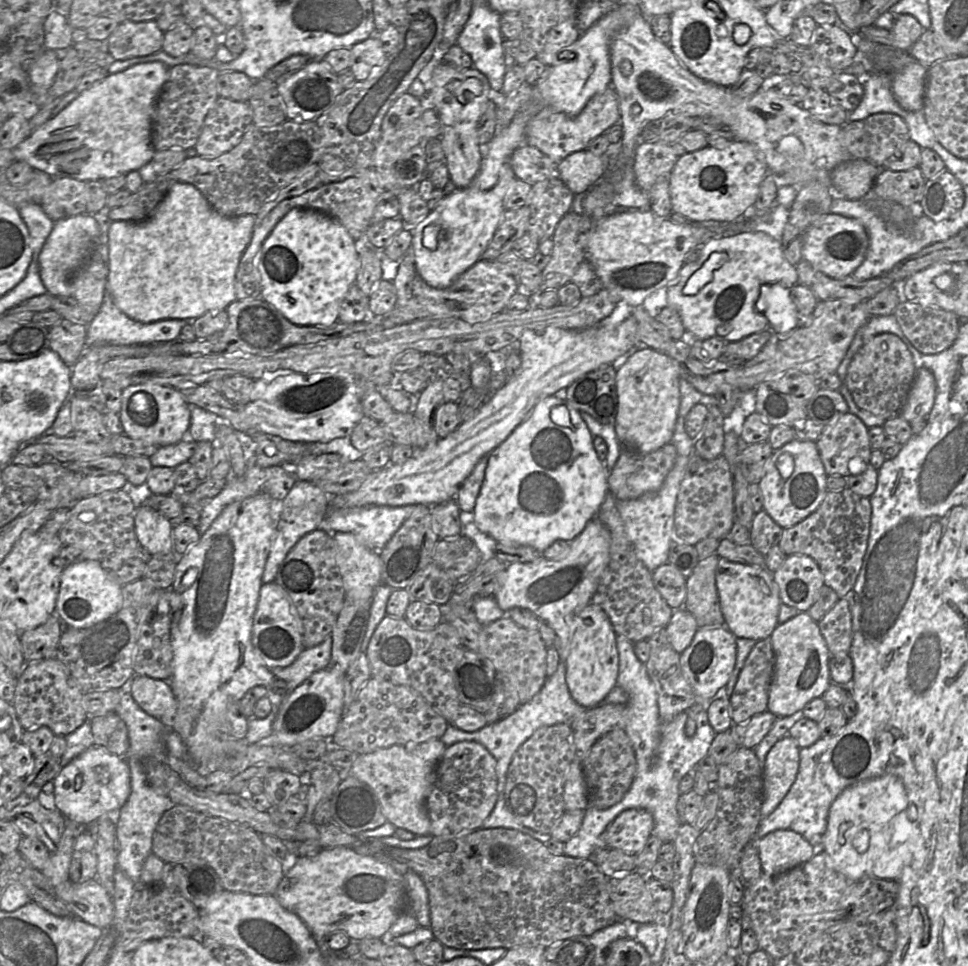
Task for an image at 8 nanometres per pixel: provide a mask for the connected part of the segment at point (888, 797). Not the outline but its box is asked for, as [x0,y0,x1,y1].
[821,774,920,881]

